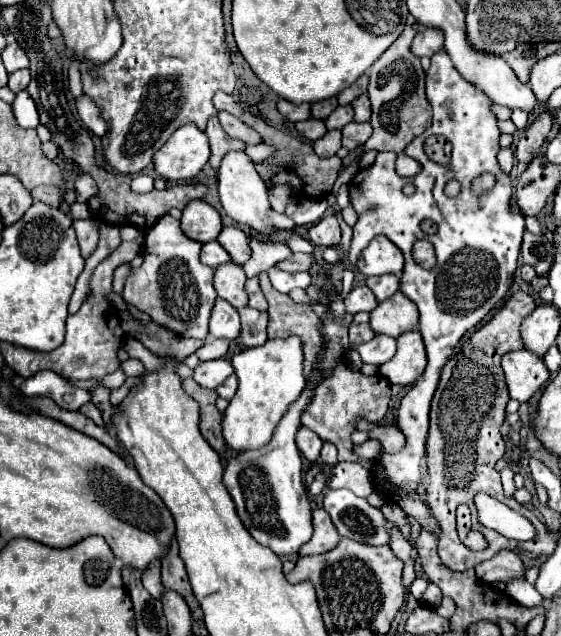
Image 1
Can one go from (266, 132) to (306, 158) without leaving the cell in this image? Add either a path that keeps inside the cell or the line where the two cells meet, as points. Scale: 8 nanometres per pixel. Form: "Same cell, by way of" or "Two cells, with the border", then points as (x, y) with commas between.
Same cell, by way of (287, 146)

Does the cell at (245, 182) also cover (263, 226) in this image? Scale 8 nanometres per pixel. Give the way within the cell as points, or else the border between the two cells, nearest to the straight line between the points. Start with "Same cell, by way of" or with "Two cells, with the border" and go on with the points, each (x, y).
Same cell, by way of (248, 205)

